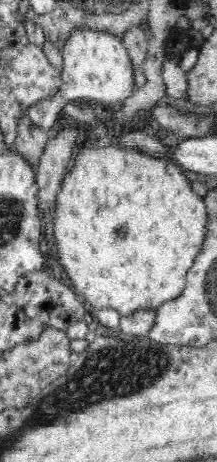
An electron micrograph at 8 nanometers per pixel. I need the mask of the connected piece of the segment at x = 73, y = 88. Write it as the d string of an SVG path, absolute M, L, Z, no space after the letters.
M76 27L67 35L62 53L62 83L57 95L39 101L27 110L27 118L34 129L49 132L57 125L65 104L86 101L116 108L136 89L132 63L122 40L109 31L97 31L90 27Z

